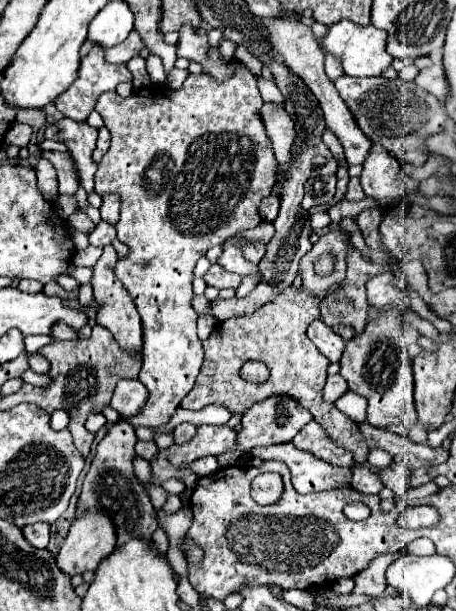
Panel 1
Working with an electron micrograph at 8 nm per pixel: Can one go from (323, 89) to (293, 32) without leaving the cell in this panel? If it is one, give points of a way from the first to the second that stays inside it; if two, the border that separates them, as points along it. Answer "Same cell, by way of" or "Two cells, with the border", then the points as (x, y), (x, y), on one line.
Same cell, by way of (321, 76), (299, 42)

